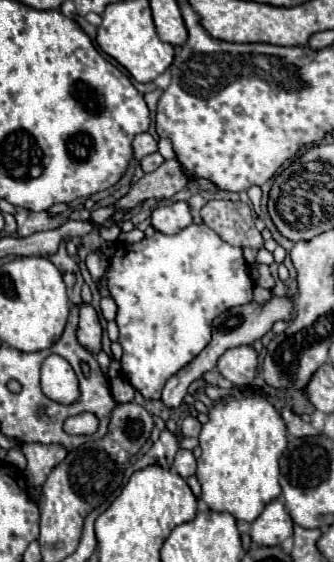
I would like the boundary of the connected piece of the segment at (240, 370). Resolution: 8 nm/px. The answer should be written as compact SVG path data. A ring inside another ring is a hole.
M253 346L231 348L219 358L217 368L229 382L247 386L257 376L257 352Z

